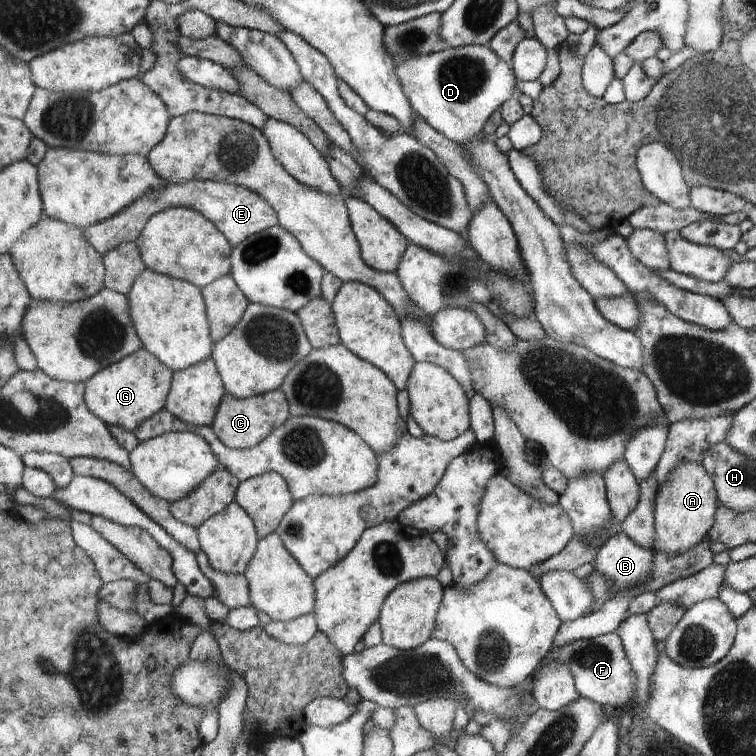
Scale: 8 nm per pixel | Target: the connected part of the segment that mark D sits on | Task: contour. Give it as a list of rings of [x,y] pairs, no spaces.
[[[469,45],[468,47],[449,48],[438,53],[411,57],[406,63],[395,64],[407,98],[422,119],[435,130],[444,134],[458,145],[470,143],[475,137],[482,137],[483,126],[491,114],[501,108],[511,97],[517,96],[518,78],[512,66],[503,60],[488,45]]]

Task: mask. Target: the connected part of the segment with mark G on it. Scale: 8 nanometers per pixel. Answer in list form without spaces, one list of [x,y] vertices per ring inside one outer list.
[[[143,348],[108,366],[86,382],[86,405],[109,426],[120,426],[134,431],[144,420],[166,406],[174,371],[163,364],[151,351]]]

